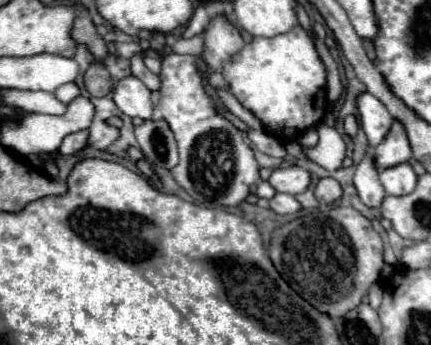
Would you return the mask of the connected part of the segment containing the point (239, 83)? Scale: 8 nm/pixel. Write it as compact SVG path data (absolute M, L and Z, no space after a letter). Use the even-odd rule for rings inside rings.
M301 25L271 39L253 37L235 57L223 61L221 75L237 101L281 143L297 139L325 117L327 71L315 49L315 37Z

